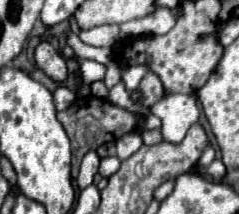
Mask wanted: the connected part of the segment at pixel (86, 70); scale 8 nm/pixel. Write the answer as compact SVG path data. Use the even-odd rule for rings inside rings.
M77 58L77 64L79 64L79 74L83 78L83 82L87 84L93 84L97 80L103 80L105 78L105 72L107 72L107 66L105 64L99 64L95 60L85 60L85 58Z

